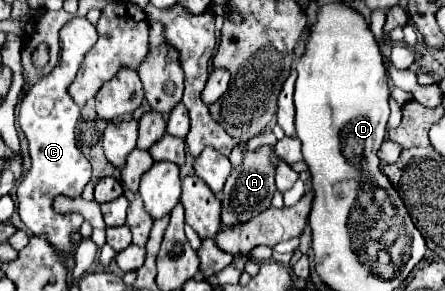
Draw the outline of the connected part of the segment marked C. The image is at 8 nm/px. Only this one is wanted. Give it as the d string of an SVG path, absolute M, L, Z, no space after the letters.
M75 16L69 20L61 32L61 54L59 64L43 76L37 84L31 86L31 90L23 96L19 106L19 126L29 140L29 154L31 154L31 168L21 178L17 188L17 212L23 220L23 224L35 234L47 236L47 242L57 250L57 254L63 258L67 268L75 266L75 250L79 242L73 240L73 234L81 230L83 216L81 214L59 214L53 210L53 200L57 196L69 196L79 198L91 180L91 164L81 154L81 150L75 144L75 124L80 116L80 108L67 94L69 84L73 82L83 56L89 52L89 48L97 42L95 26L87 18Z

